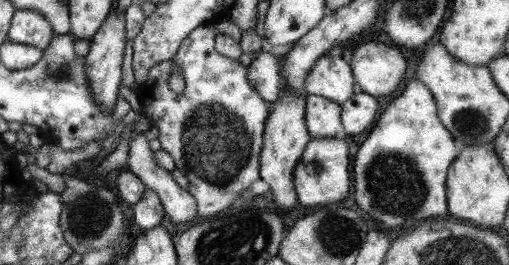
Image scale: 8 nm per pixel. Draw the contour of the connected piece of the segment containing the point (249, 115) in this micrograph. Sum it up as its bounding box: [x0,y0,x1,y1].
[135,22,268,220]

